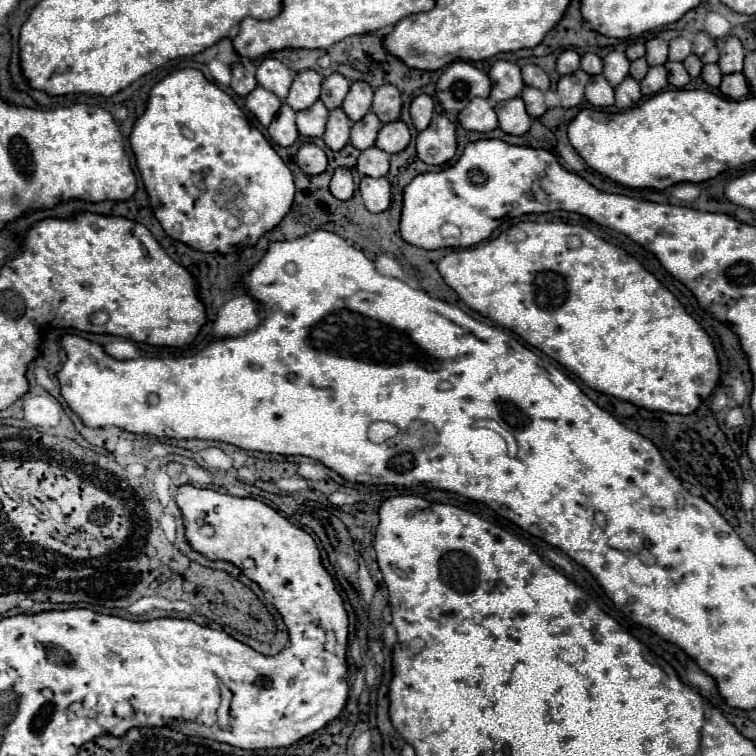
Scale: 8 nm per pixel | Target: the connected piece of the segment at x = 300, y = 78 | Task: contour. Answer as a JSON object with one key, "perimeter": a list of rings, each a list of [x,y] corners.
{"perimeter":[[[314,70],[300,72],[292,82],[290,94],[286,96],[286,104],[296,112],[310,108],[320,98],[322,82],[324,82],[324,76],[316,74]]]}

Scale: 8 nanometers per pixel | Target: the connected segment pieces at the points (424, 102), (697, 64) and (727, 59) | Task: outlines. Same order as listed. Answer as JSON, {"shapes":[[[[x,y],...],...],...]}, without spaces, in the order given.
{"shapes":[[[[428,94],[416,96],[410,106],[410,114],[412,114],[412,124],[416,126],[416,130],[426,130],[430,120],[434,118],[434,100]]],[[[690,54],[686,60],[684,60],[684,66],[688,70],[688,74],[692,78],[698,78],[700,76],[700,70],[702,70],[702,60],[696,56],[696,54]]],[[[736,36],[726,38],[722,50],[720,50],[720,60],[718,66],[722,70],[722,74],[734,74],[734,72],[742,72],[742,60],[744,60],[746,52],[742,42]]]]}

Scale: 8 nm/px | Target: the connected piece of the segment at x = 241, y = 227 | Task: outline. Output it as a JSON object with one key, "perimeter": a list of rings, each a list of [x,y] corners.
{"perimeter":[[[178,70],[150,90],[146,112],[136,120],[130,134],[130,146],[152,210],[164,232],[194,250],[230,254],[254,246],[260,236],[280,224],[292,206],[294,180],[290,168],[264,134],[248,124],[246,114],[236,102],[208,82],[200,70]]]}

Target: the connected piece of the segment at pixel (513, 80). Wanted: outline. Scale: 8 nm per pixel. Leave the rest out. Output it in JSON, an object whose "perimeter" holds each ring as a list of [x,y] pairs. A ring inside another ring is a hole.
{"perimeter":[[[498,60],[492,70],[490,70],[490,80],[492,80],[492,100],[510,100],[510,98],[518,98],[524,90],[524,80],[522,80],[522,72],[516,64],[506,62],[506,60]]]}

